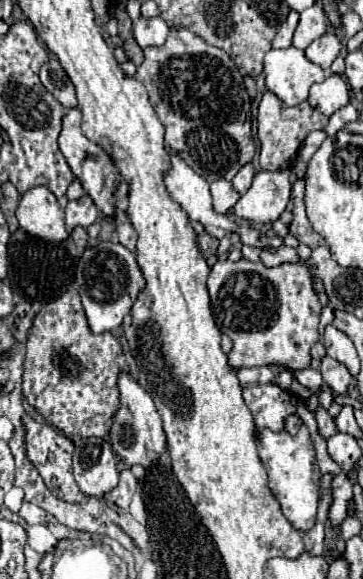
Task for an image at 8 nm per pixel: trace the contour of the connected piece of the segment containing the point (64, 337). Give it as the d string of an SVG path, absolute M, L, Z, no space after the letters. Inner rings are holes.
M76 290L66 292L56 302L46 304L34 318L34 324L28 334L26 344L26 360L24 360L24 382L22 390L28 404L46 420L66 436L106 436L110 430L112 414L118 408L118 388L116 378L122 370L130 370L128 362L122 354L120 342L112 334L90 334L84 308Z

